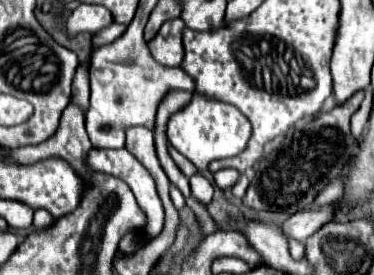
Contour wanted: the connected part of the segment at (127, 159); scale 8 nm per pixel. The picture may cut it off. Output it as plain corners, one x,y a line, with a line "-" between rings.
91,149
89,155
87,155
87,163
89,163
89,169
93,169
93,171
103,171
103,173
111,173
111,175
123,179
123,181
131,187
131,191
133,191
139,207
141,207
141,209
145,211
145,215
147,215
147,225
143,227
143,235
149,237
149,239
157,237
159,231
163,229
165,213
163,213
163,205
161,205
161,199
159,199
159,195
157,195
157,187
155,187
155,181
153,181
153,177
151,177
151,173
137,161
137,157
131,155
127,149

